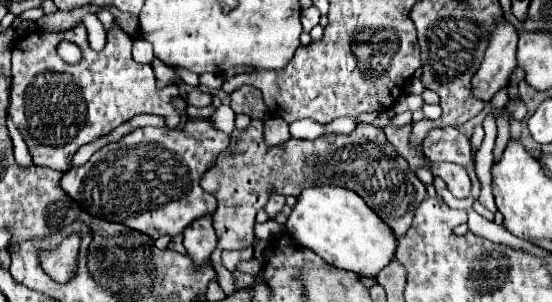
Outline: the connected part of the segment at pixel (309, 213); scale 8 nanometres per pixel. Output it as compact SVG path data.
M309 187L297 199L289 217L289 235L307 249L313 249L329 265L351 271L365 279L375 279L395 257L397 237L367 203L343 187Z

